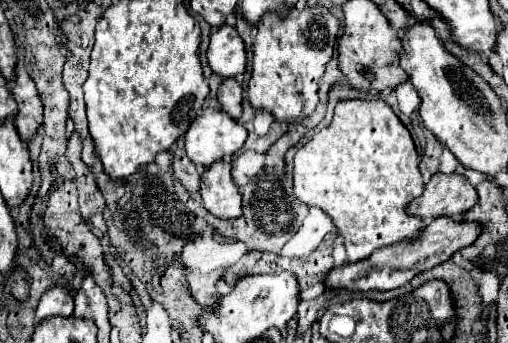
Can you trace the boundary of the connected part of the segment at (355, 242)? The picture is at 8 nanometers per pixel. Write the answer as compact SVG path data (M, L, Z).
M340 101L334 111L334 119L328 127L312 135L312 139L298 149L294 157L294 193L300 201L310 207L320 207L326 211L338 233L344 237L344 247L348 261L358 263L372 255L374 249L414 241L426 227L422 219L410 217L406 213L408 203L422 195L424 181L418 169L418 155L414 141L402 121L384 101Z

